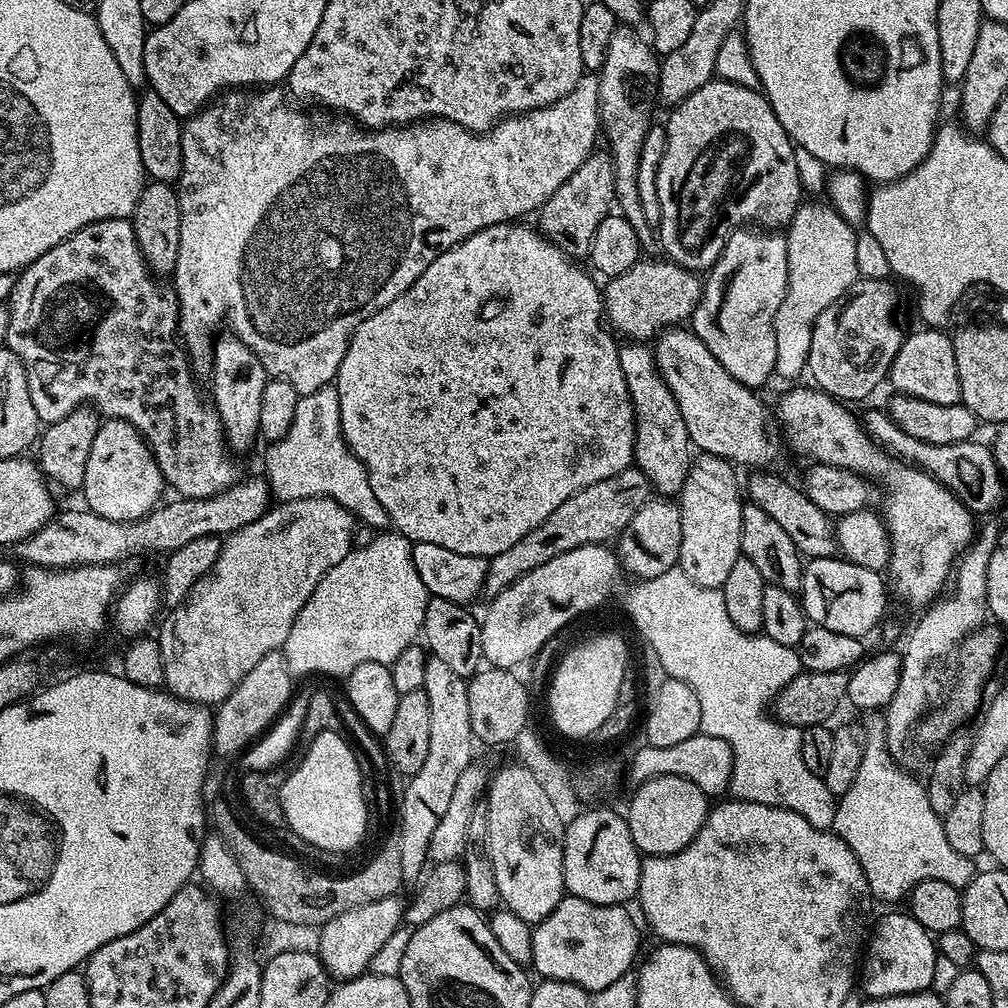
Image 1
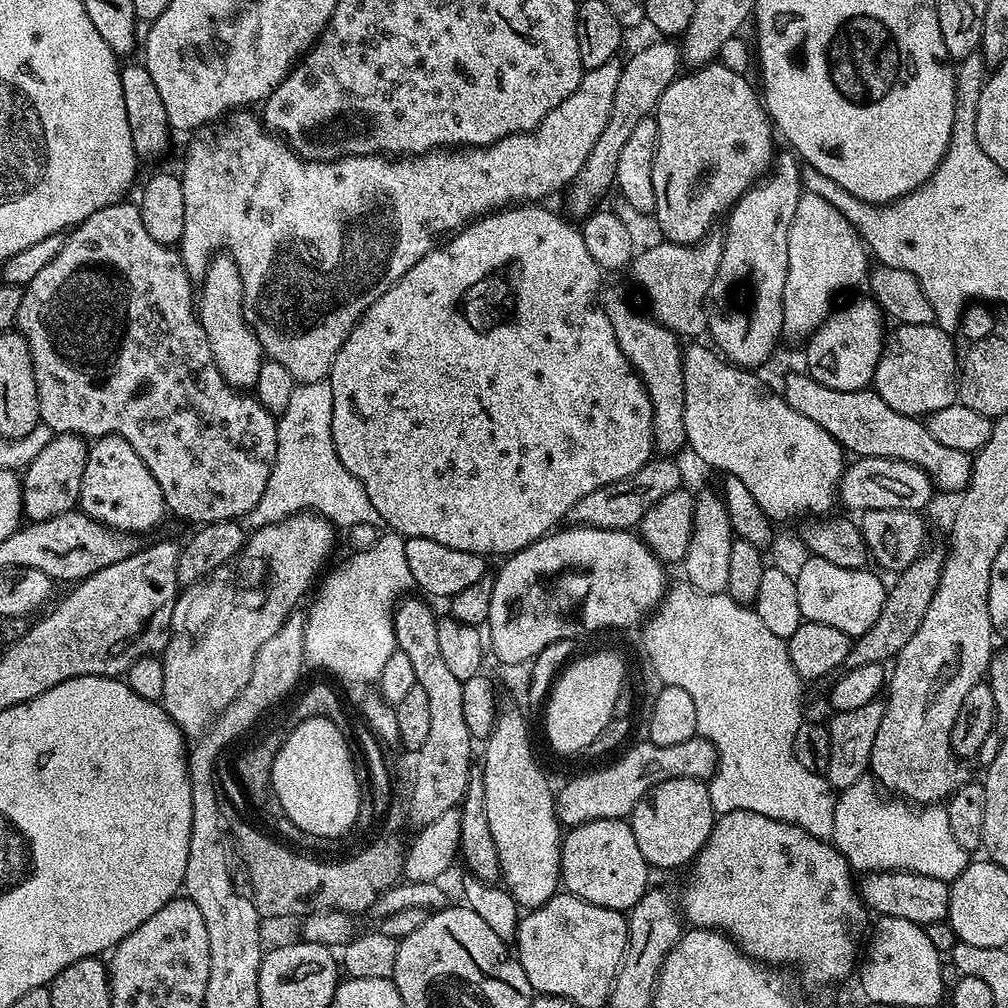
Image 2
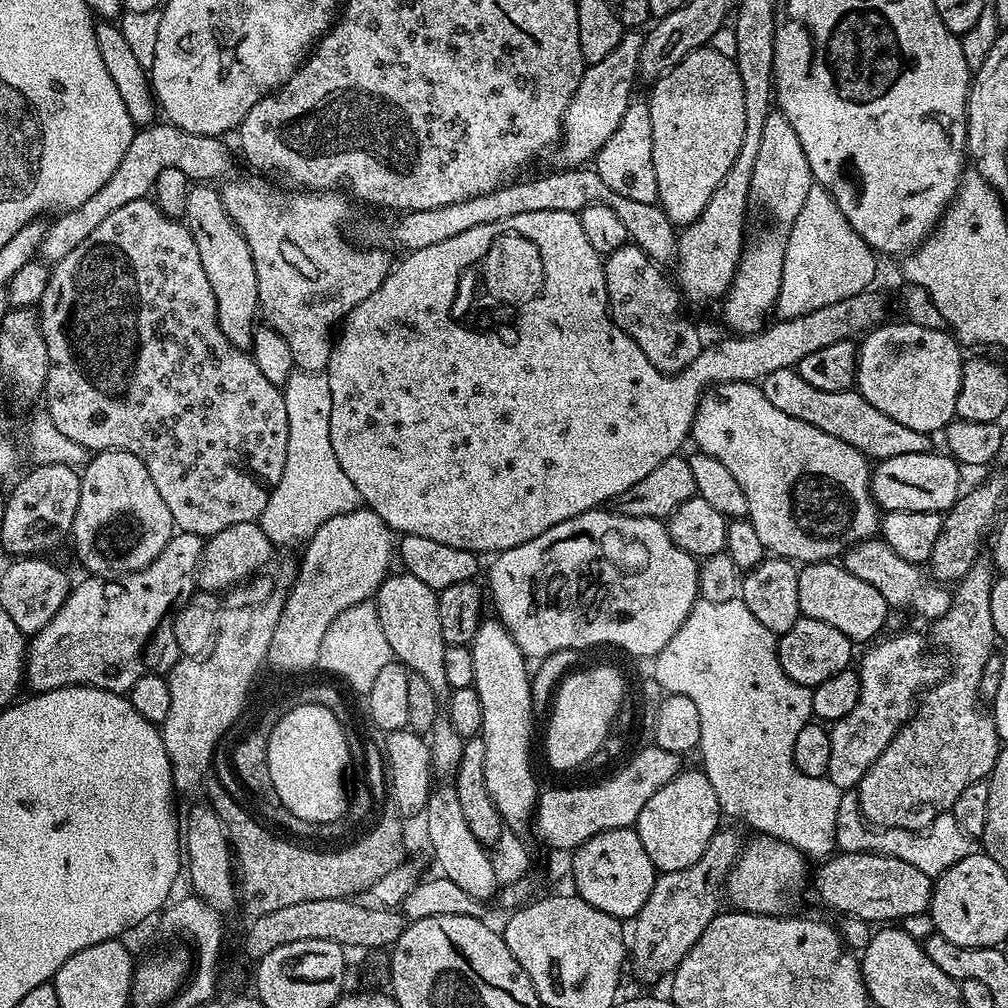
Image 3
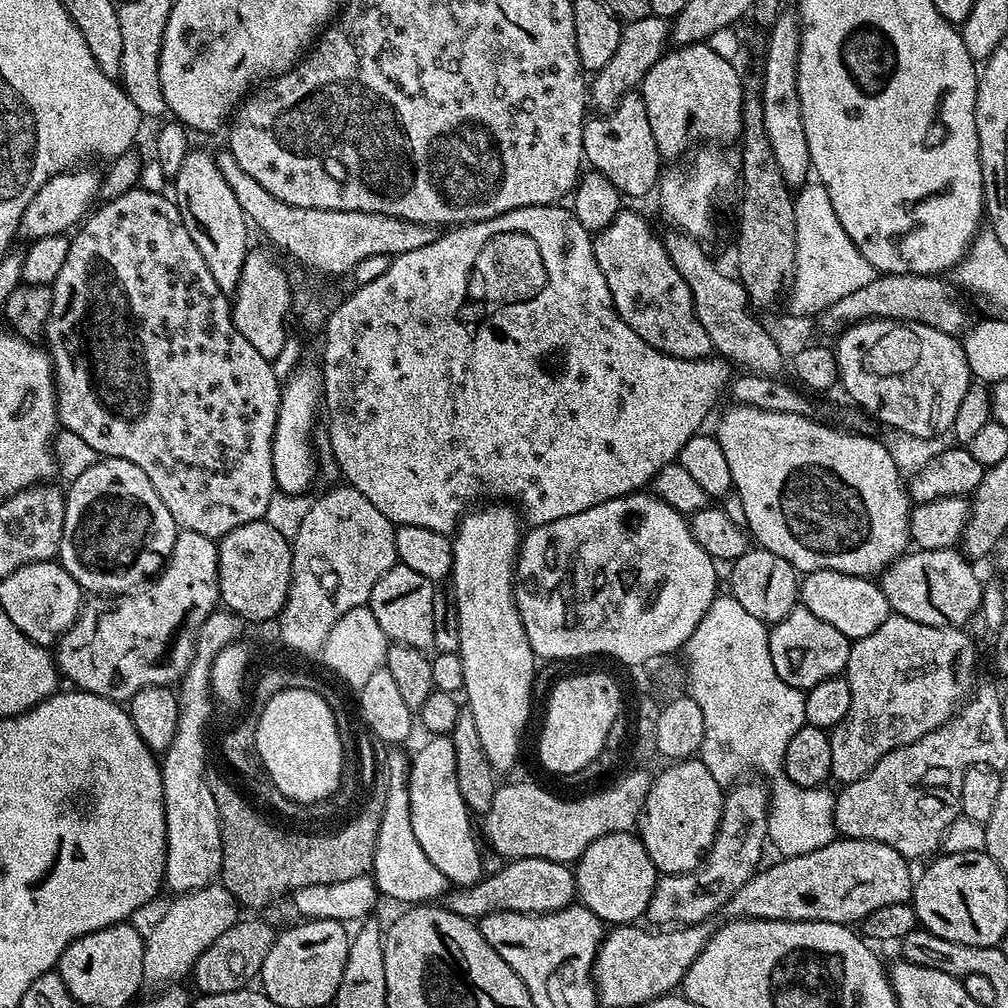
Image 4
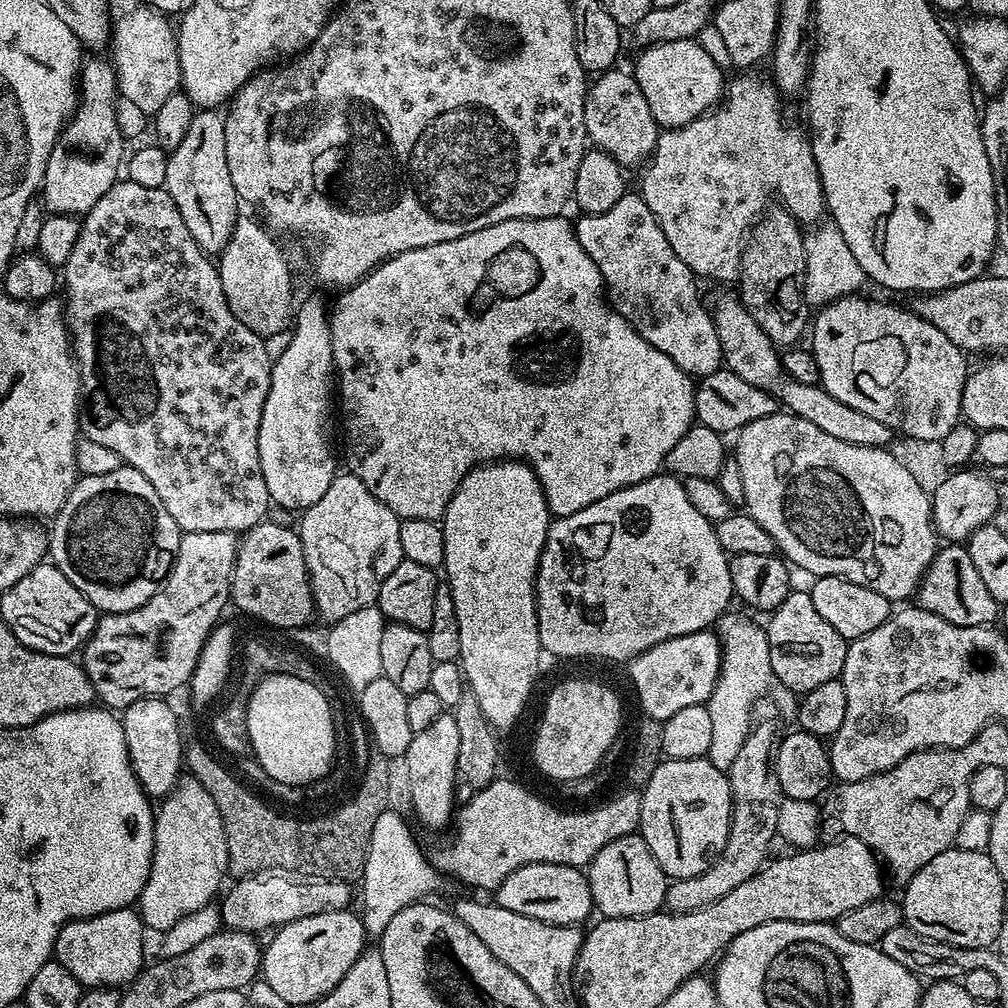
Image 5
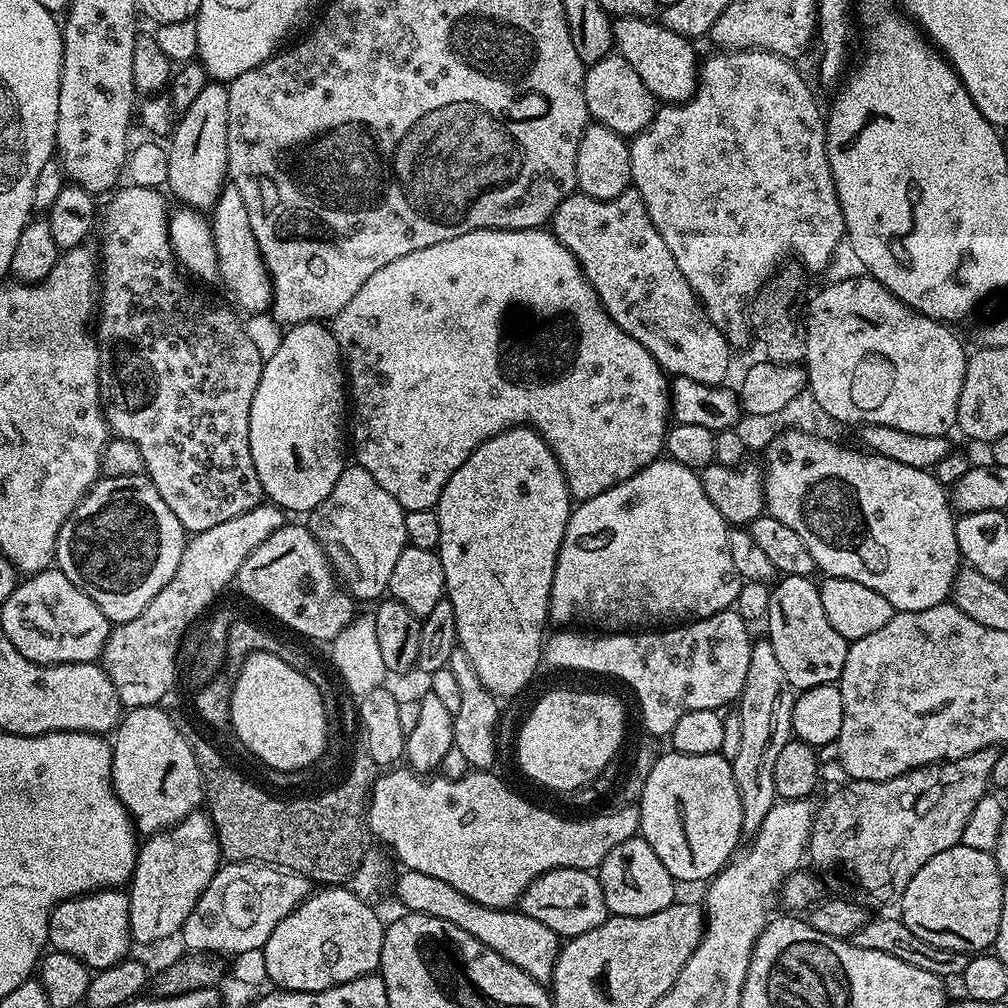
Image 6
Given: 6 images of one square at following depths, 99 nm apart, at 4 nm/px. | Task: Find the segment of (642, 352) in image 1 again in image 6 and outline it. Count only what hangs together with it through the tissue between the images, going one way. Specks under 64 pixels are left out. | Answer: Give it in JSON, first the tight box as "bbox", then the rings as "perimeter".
{"bbox":[550,187,733,385],"perimeter":[[[628,187],[618,198],[609,200],[595,200],[583,194],[567,196],[558,206],[556,213],[552,215],[550,230],[574,254],[574,258],[580,263],[580,269],[584,271],[584,277],[594,286],[594,290],[600,295],[600,301],[605,310],[630,334],[630,338],[638,338],[650,354],[660,363],[661,368],[669,377],[681,376],[682,378],[694,378],[694,382],[703,384],[723,385],[728,376],[728,367],[732,364],[733,349],[728,340],[710,322],[710,318],[704,313],[704,307],[696,298],[695,290],[682,278],[682,270],[678,270],[678,262],[674,262],[674,254],[662,242],[662,234],[654,226],[642,198],[635,188]]]}

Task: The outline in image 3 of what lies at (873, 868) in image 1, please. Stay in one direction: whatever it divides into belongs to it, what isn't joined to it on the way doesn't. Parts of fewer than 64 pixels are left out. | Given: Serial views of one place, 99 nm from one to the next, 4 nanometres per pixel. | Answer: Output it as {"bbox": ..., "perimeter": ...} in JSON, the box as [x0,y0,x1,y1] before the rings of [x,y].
{"bbox":[836,790,974,877],"perimeter":[[[852,790],[841,791],[838,802],[838,822],[836,823],[836,845],[841,852],[881,852],[894,858],[902,858],[902,862],[910,862],[910,866],[918,866],[922,874],[930,877],[941,876],[954,862],[962,862],[974,851],[973,837],[967,836],[952,817],[951,811],[942,813],[932,825],[919,832],[908,832],[904,828],[881,828],[866,826],[860,815],[860,801]]]}

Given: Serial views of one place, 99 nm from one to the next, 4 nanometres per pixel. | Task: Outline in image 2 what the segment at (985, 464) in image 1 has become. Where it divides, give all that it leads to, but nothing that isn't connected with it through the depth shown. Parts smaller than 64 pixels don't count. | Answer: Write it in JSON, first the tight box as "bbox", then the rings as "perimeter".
{"bbox":[782,372,973,494],"perimeter":[[[792,372],[785,378],[782,387],[784,400],[798,410],[798,414],[806,414],[810,422],[822,426],[822,430],[833,436],[853,457],[873,456],[910,462],[921,468],[939,491],[941,488],[944,492],[960,494],[967,488],[968,479],[972,477],[973,457],[962,450],[942,446],[942,442],[936,441],[934,434],[928,432],[923,419],[898,414],[898,410],[886,406],[886,402],[882,402],[880,395],[871,387],[845,392],[830,390],[830,386],[822,386],[822,382],[800,372]]]}

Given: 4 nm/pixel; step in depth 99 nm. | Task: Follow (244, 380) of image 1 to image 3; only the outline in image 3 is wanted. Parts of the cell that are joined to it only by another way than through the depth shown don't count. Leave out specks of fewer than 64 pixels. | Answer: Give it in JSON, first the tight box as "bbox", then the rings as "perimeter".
{"bbox":[183,182,260,346],"perimeter":[[[204,182],[189,187],[183,219],[198,246],[198,258],[202,258],[202,270],[206,270],[210,290],[214,290],[216,317],[222,334],[237,346],[247,345],[257,323],[256,316],[258,320],[260,299],[258,278],[254,274],[254,258],[246,238],[230,214],[226,214],[226,206],[219,191]]]}

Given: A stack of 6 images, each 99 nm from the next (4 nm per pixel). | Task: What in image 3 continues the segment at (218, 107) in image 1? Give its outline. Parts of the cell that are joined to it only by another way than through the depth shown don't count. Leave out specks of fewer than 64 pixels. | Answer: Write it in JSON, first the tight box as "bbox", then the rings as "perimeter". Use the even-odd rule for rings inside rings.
{"bbox":[219,30,644,373],"perimeter":[[[636,30],[625,31],[623,38],[614,46],[613,52],[602,62],[594,62],[585,67],[582,82],[570,98],[568,112],[564,115],[562,135],[558,141],[560,164],[566,168],[578,168],[595,161],[598,150],[606,144],[606,138],[618,130],[622,114],[633,103],[632,87],[638,84],[640,74],[640,55],[644,45],[643,35]],[[229,179],[229,184],[219,189],[219,194],[226,206],[226,214],[230,214],[250,246],[250,254],[254,258],[254,274],[258,278],[259,311],[263,319],[264,316],[268,319],[265,320],[267,327],[276,330],[286,340],[286,346],[290,346],[293,365],[299,371],[323,373],[328,367],[338,325],[345,316],[351,314],[354,306],[370,298],[370,294],[382,286],[390,271],[388,256],[383,252],[383,247],[355,248],[344,241],[343,228],[348,220],[349,197],[343,191],[285,190],[267,179],[256,179],[260,180]]]}

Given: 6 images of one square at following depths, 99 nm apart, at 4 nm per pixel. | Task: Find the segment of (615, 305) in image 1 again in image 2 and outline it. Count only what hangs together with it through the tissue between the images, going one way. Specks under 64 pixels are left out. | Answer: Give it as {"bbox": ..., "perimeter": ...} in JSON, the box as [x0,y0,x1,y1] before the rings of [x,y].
{"bbox":[630,235,723,338],"perimeter":[[[719,235],[703,236],[696,244],[659,242],[635,253],[630,273],[648,299],[647,311],[671,332],[681,338],[700,338],[708,331],[706,301],[708,291],[720,269],[723,239]]]}

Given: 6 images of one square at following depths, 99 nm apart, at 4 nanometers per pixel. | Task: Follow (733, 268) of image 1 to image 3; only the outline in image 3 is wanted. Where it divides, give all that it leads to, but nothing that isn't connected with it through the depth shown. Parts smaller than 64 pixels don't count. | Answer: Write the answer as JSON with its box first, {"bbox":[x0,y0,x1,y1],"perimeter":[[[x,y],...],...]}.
{"bbox":[723,110,814,334],"perimeter":[[[779,110],[768,113],[762,126],[762,142],[758,145],[758,162],[754,162],[754,178],[750,186],[750,197],[761,208],[768,212],[773,228],[764,228],[756,237],[744,245],[744,252],[736,267],[736,276],[728,287],[727,296],[723,297],[724,320],[736,334],[751,334],[765,327],[766,321],[773,315],[776,299],[782,286],[782,266],[784,251],[788,240],[788,229],[798,210],[806,202],[806,194],[814,186],[810,162],[806,162],[806,150],[794,134],[794,126]]]}

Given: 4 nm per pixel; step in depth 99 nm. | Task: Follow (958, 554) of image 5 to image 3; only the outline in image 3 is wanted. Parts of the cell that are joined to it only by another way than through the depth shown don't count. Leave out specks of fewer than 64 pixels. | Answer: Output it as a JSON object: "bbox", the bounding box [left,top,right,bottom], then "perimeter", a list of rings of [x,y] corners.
{"bbox":[842,538,953,622],"perimeter":[[[882,538],[860,540],[852,545],[842,557],[842,567],[854,578],[862,578],[862,582],[870,582],[882,598],[886,598],[889,609],[913,608],[920,616],[925,616],[928,622],[934,622],[939,616],[944,616],[952,606],[953,593],[948,592],[941,581],[933,578],[921,565],[911,564],[899,554],[894,554],[890,546]]]}

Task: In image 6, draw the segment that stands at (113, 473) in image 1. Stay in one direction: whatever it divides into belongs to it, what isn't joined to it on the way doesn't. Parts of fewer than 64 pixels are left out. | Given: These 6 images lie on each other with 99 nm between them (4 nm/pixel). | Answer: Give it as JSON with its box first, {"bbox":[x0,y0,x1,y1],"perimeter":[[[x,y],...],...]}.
{"bbox":[54,475,185,625],"perimeter":[[[147,475],[122,478],[104,476],[78,502],[58,532],[54,564],[62,574],[66,574],[66,578],[70,578],[70,582],[74,582],[74,586],[82,589],[99,606],[108,621],[113,625],[125,624],[138,618],[138,614],[150,606],[166,582],[174,578],[174,572],[182,562],[185,543],[184,527],[178,518],[174,518],[174,510],[162,502],[162,494],[158,494]]]}

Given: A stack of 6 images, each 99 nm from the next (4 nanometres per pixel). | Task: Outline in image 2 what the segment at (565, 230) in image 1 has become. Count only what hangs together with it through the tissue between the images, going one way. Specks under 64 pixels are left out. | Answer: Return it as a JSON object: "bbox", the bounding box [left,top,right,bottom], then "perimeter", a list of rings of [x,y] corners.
{"bbox":[566,38,681,217],"perimeter":[[[656,38],[653,44],[638,49],[628,61],[623,61],[618,90],[614,90],[614,102],[610,106],[606,130],[602,130],[598,142],[594,142],[594,150],[590,150],[590,158],[586,158],[582,170],[578,170],[578,174],[566,189],[569,217],[587,216],[599,205],[596,203],[607,194],[608,187],[611,189],[615,185],[618,154],[622,152],[626,138],[630,138],[631,131],[634,126],[638,126],[642,118],[653,115],[661,94],[666,90],[666,86],[670,86],[670,82],[676,79],[681,68],[681,45],[672,38]]]}

